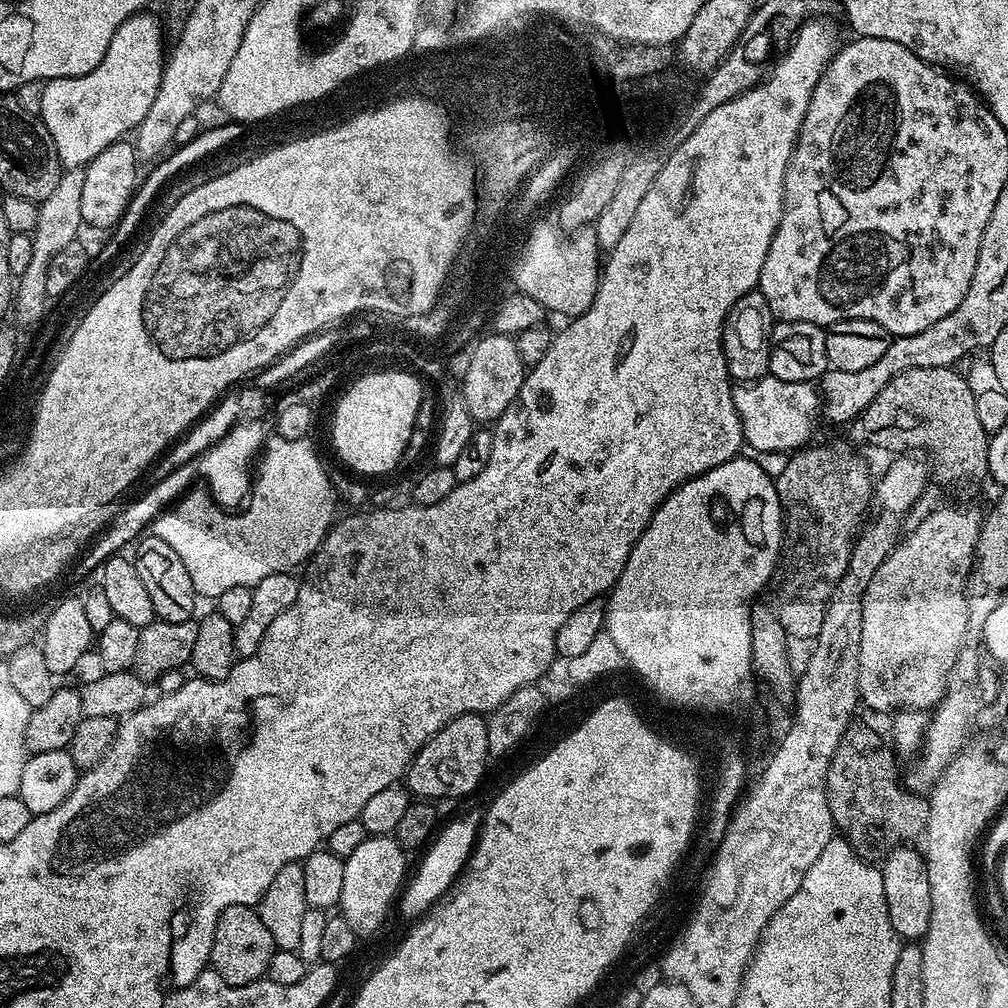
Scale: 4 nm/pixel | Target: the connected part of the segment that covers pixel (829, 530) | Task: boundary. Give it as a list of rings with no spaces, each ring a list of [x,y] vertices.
[[[805,446],[791,453],[785,470],[774,480],[780,503],[786,509],[786,523],[780,556],[770,581],[770,603],[778,614],[778,622],[782,622],[782,630],[786,630],[793,641],[807,642],[815,641],[816,635],[822,630],[828,604],[836,593],[840,579],[846,574],[852,545],[865,519],[864,511],[869,511],[874,491],[873,477],[868,477],[868,468],[862,457],[855,456],[848,448],[812,447]]]

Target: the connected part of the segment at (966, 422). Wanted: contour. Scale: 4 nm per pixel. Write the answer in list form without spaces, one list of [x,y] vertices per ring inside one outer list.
[[[915,368],[898,374],[882,389],[882,394],[866,406],[858,418],[858,425],[864,436],[876,448],[885,448],[891,454],[908,454],[919,450],[930,461],[930,476],[940,484],[968,484],[971,480],[985,479],[988,476],[988,438],[990,433],[982,430],[982,422],[974,407],[976,392],[968,385],[962,373],[951,368]]]

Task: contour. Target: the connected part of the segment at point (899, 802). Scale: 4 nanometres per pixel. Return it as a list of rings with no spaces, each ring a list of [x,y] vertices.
[[[849,726],[845,730],[838,750],[834,750],[834,758],[830,762],[826,778],[830,814],[839,835],[856,849],[858,856],[869,862],[880,862],[889,852],[915,841],[912,840],[915,836],[916,839],[923,837],[924,828],[927,827],[930,818],[930,810],[923,795],[908,791],[902,783],[901,773],[900,776],[896,773],[897,757],[889,747],[880,748],[879,734],[872,728],[856,727]]]

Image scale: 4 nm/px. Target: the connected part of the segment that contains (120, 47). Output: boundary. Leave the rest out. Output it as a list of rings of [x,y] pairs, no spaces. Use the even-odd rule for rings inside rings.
[[[145,10],[137,12],[135,16],[126,18],[126,22],[122,22],[122,26],[118,26],[118,30],[114,30],[114,38],[110,38],[110,46],[106,50],[106,54],[102,58],[102,62],[98,62],[98,66],[94,66],[94,70],[90,70],[90,74],[82,74],[81,76],[67,76],[66,78],[58,78],[57,80],[49,80],[42,90],[42,110],[39,118],[46,126],[46,130],[50,130],[50,138],[54,138],[54,146],[58,150],[58,158],[61,165],[65,169],[84,168],[94,158],[98,158],[98,154],[102,154],[102,150],[106,150],[106,146],[110,146],[115,140],[123,140],[133,130],[136,130],[142,120],[146,118],[146,112],[150,110],[150,106],[154,103],[155,95],[158,94],[159,84],[162,82],[163,70],[166,61],[166,46],[164,48],[165,29],[162,27],[161,21],[155,20],[151,16],[151,11]]]

